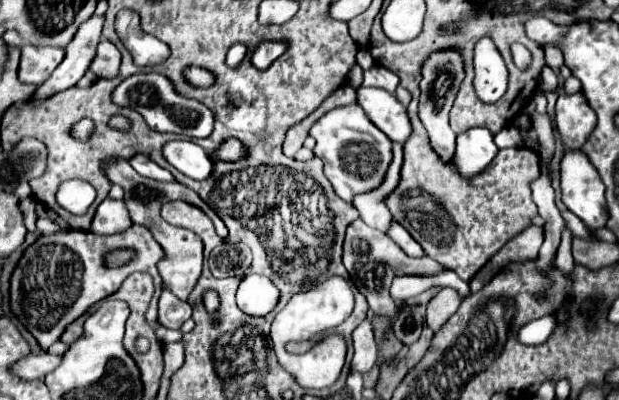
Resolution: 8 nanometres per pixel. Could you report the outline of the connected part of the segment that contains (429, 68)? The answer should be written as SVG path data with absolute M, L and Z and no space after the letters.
M444 51L444 53L434 53L426 63L424 63L424 81L420 83L422 95L420 95L420 119L428 131L430 147L434 153L440 157L442 163L448 163L452 159L454 147L456 147L456 135L448 125L448 113L452 109L452 103L456 99L456 93L460 89L460 83L464 79L464 65L462 57L456 51Z

